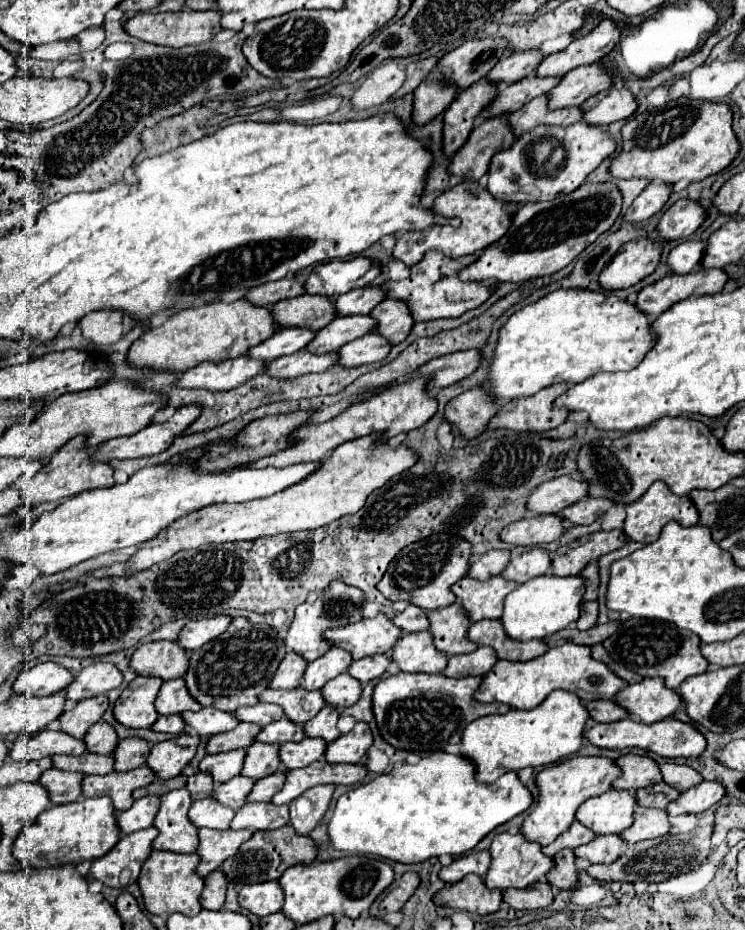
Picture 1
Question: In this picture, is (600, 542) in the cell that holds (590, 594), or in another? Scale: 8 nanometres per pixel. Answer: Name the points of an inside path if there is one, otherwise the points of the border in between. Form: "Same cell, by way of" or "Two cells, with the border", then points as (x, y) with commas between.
Two cells, with the border (580, 575), (580, 572), (582, 572), (582, 570), (584, 570), (584, 568), (588, 564), (597, 561)

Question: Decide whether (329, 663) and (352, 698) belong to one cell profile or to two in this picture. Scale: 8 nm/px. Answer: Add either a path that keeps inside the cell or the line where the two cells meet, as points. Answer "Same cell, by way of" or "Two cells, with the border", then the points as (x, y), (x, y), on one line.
Two cells, with the border (320, 691), (326, 685), (326, 682), (329, 682), (330, 680), (332, 680), (332, 678), (337, 678), (340, 674), (347, 673)

